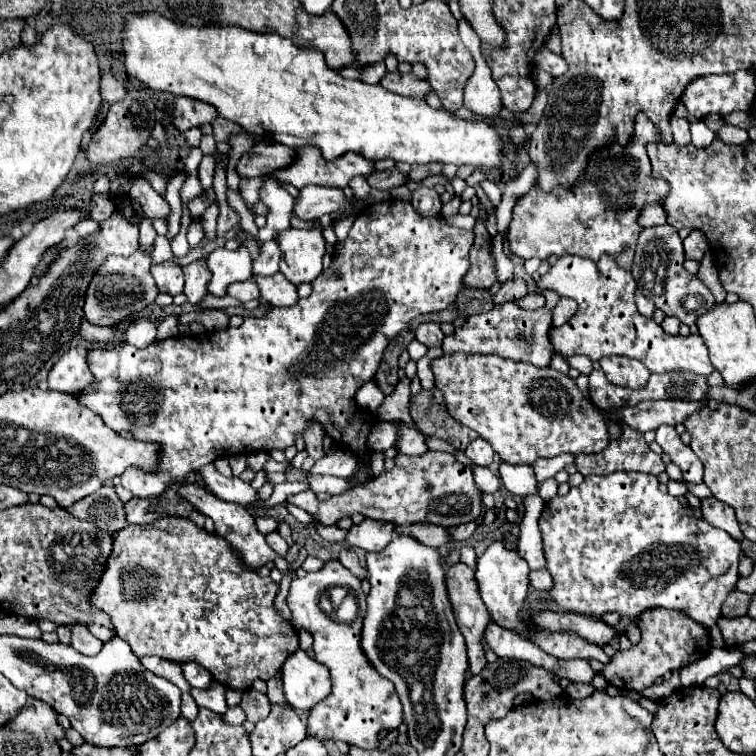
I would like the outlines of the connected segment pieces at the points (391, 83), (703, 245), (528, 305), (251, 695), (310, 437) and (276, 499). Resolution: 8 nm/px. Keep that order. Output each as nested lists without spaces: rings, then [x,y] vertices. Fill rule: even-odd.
[[[386,73],[382,77],[382,87],[392,91],[392,93],[398,93],[398,95],[406,95],[406,97],[416,97],[416,99],[424,99],[430,89],[428,81],[422,81],[422,79],[416,79],[412,73]]]
[[[697,229],[692,230],[692,233],[684,239],[684,253],[686,253],[686,259],[694,259],[694,261],[700,263],[708,249],[708,239]]]
[[[528,293],[524,299],[518,301],[518,305],[522,309],[538,309],[538,307],[544,307],[544,295],[540,295],[540,293]]]
[[[248,689],[248,691],[242,693],[240,707],[246,711],[246,717],[248,717],[248,721],[252,721],[252,723],[258,723],[260,719],[268,717],[268,713],[270,713],[268,695],[266,695],[266,693],[260,693],[260,691],[256,691],[256,689]]]
[[[311,421],[303,434],[310,457],[314,457],[314,459],[324,457],[324,449],[322,449],[322,437],[324,436],[323,427],[319,423]]]
[[[284,482],[281,484],[276,484],[274,485],[272,495],[268,500],[258,500],[258,502],[252,506],[249,506],[248,508],[253,510],[256,508],[273,507],[286,501],[289,495],[298,494],[307,489],[309,489],[309,484],[307,482]]]

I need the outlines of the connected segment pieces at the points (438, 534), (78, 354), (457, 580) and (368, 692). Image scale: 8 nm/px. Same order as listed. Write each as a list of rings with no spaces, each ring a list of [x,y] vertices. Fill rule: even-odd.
[[[414,523],[408,527],[396,527],[396,531],[408,533],[412,537],[416,537],[420,543],[424,543],[428,547],[436,547],[436,549],[440,549],[442,545],[452,541],[452,535],[448,533],[446,527],[432,525],[432,523]]]
[[[70,349],[62,355],[62,359],[50,369],[48,385],[56,391],[78,393],[84,387],[92,385],[92,371],[88,371],[86,351]]]
[[[456,563],[454,567],[448,569],[446,573],[446,585],[448,585],[448,597],[454,609],[454,617],[456,623],[462,631],[462,635],[466,637],[466,645],[468,645],[468,661],[470,661],[470,673],[478,675],[484,667],[486,667],[486,651],[484,651],[484,631],[488,627],[488,623],[492,621],[488,609],[484,607],[484,601],[480,599],[480,589],[474,577],[474,571],[470,567],[466,567],[464,563]]]
[[[330,559],[316,573],[306,573],[306,577],[294,577],[286,603],[292,611],[290,623],[296,627],[296,631],[304,629],[312,635],[314,659],[328,667],[332,679],[332,691],[328,699],[316,703],[316,707],[312,707],[312,711],[308,713],[308,735],[320,741],[332,739],[356,745],[360,749],[378,749],[380,731],[394,731],[402,725],[402,703],[396,695],[396,687],[392,687],[392,681],[376,673],[372,663],[368,663],[364,651],[360,651],[360,631],[368,607],[366,593],[360,587],[360,579],[356,579],[356,575],[352,575],[340,561]],[[334,585],[346,587],[358,599],[360,613],[350,625],[326,619],[324,611],[318,607],[318,597],[322,595],[322,591]]]

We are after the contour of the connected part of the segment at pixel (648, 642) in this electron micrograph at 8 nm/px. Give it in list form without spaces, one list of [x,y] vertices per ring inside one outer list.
[[[652,607],[638,617],[638,627],[642,633],[640,643],[628,651],[618,651],[600,671],[600,675],[604,675],[610,685],[614,685],[616,689],[624,693],[642,691],[650,687],[664,673],[680,671],[688,667],[690,663],[708,655],[712,649],[708,629],[700,627],[700,623],[696,623],[694,619],[678,611],[670,611],[664,607]]]

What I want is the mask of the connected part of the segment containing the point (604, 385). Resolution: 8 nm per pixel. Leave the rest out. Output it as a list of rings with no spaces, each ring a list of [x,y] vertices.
[[[602,371],[590,373],[590,399],[598,409],[620,409],[624,405],[636,405],[642,399],[654,399],[656,391],[650,387],[630,389],[614,385],[606,379]]]

